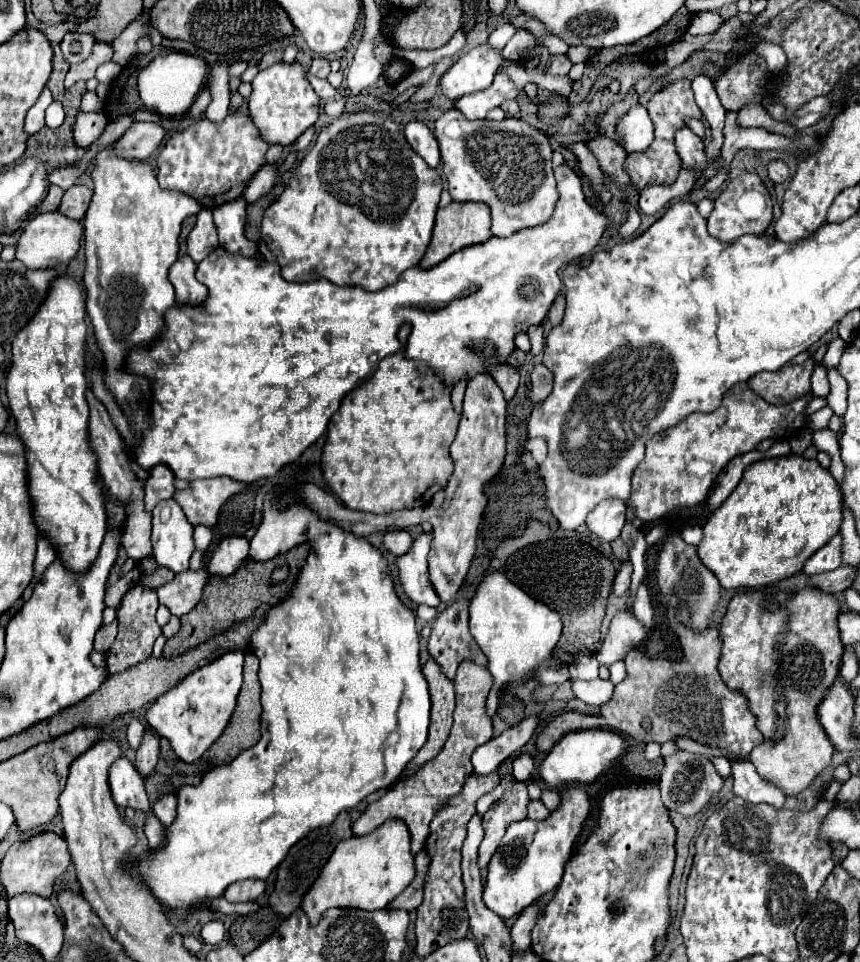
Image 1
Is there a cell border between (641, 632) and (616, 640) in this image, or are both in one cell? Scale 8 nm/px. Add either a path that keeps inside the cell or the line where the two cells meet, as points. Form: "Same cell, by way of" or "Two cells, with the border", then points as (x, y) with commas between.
Same cell, by way of (625, 626)

